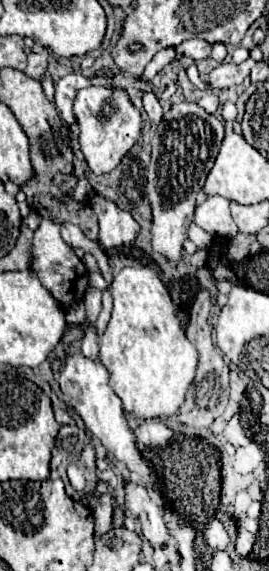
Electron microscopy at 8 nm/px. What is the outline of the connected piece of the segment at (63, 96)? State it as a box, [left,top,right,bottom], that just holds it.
[54,72,90,124]

